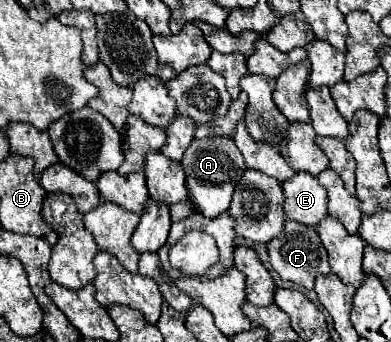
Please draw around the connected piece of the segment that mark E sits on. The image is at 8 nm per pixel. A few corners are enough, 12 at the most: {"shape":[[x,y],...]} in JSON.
{"shape":[[306,171],[282,183],[284,215],[316,227],[326,189]]}

